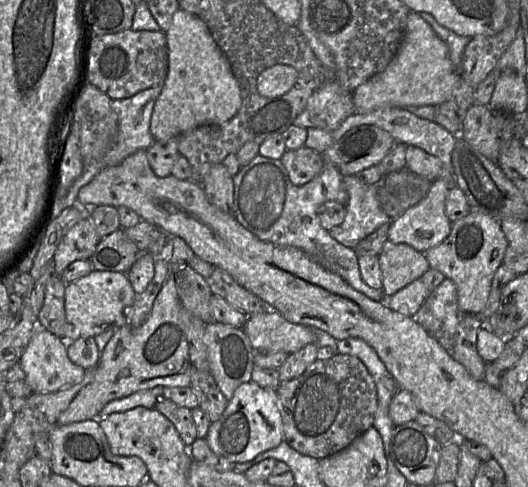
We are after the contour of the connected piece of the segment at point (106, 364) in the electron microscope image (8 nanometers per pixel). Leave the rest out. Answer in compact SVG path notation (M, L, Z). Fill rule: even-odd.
M170 236L172 248L169 256L169 273L153 303L152 310L144 323L134 328L129 324L117 328L113 336L100 352L95 367L94 379L81 389L63 411L58 424L98 419L102 409L111 401L127 397L137 391L161 387L190 387L191 367L189 346L179 319L182 307L176 290L172 265L186 263L189 265L195 253L180 237Z

